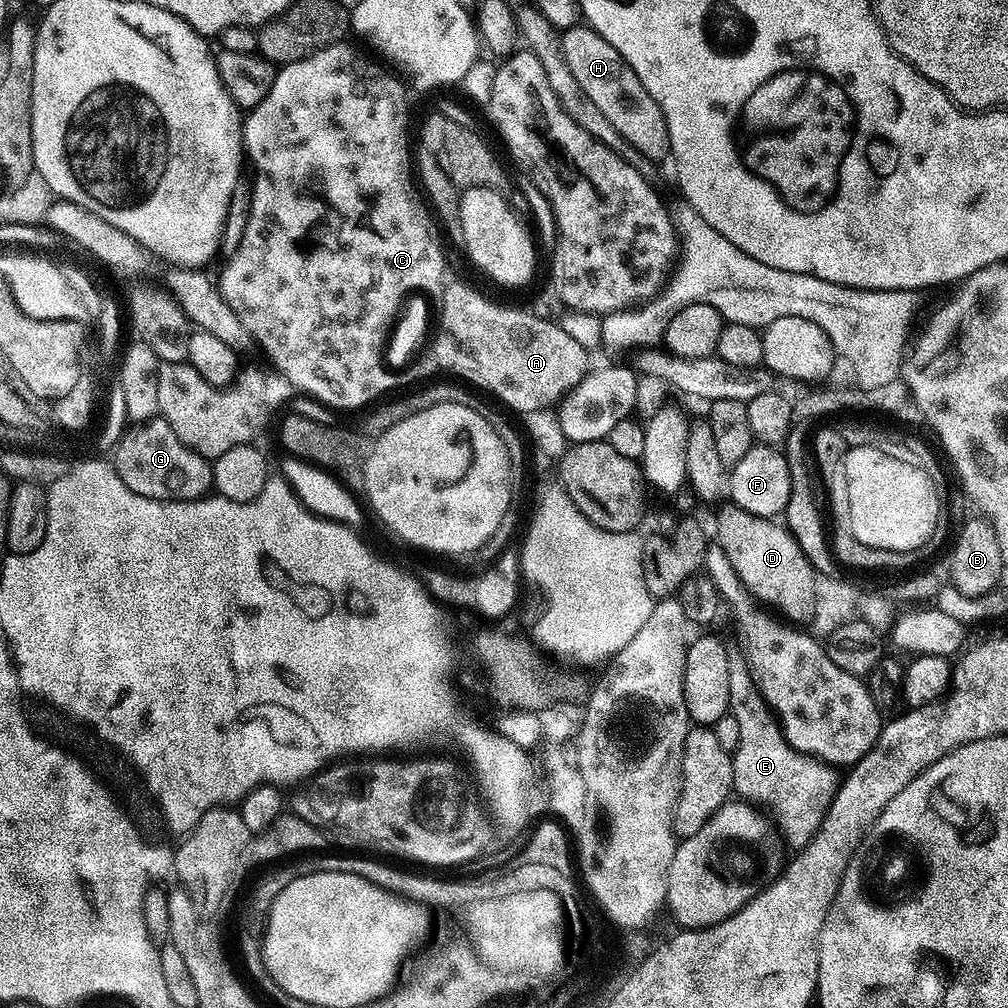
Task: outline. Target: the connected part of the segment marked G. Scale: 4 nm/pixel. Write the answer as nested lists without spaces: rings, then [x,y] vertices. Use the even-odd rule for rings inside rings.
[[[163,418],[133,423],[115,443],[114,451],[116,453],[110,456],[110,463],[118,478],[122,478],[134,494],[155,500],[198,500],[209,495],[204,484],[213,487],[213,465],[210,463],[204,468],[198,453],[182,443]]]

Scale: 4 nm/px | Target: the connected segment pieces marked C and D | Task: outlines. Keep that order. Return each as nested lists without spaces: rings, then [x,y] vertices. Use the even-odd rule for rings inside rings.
[[[341,42],[318,50],[304,60],[283,65],[277,71],[274,86],[270,86],[270,94],[266,94],[266,98],[262,98],[262,102],[258,102],[258,106],[254,106],[242,120],[246,160],[250,168],[252,164],[253,170],[256,171],[256,181],[253,182],[252,188],[250,187],[252,205],[250,218],[246,222],[246,234],[242,234],[238,250],[227,261],[228,266],[224,273],[218,276],[218,287],[224,301],[239,314],[249,337],[255,343],[256,340],[260,343],[261,350],[273,364],[269,365],[283,376],[295,391],[297,388],[300,392],[309,392],[332,408],[360,408],[368,403],[371,405],[381,399],[379,396],[383,392],[392,392],[395,389],[396,376],[386,373],[381,365],[380,342],[386,334],[385,327],[391,323],[397,300],[400,300],[405,290],[418,290],[421,294],[440,294],[446,283],[444,252],[436,245],[436,240],[428,229],[428,220],[424,217],[425,205],[414,183],[414,156],[412,160],[411,154],[408,153],[409,89],[399,75],[391,76],[383,68],[385,65],[380,64],[375,64],[370,57],[363,56],[358,49],[351,48],[348,42]]]
[[[733,504],[723,505],[720,509],[716,542],[722,546],[743,584],[757,600],[781,615],[790,612],[788,620],[791,623],[807,625],[808,616],[816,606],[814,598],[820,598],[826,580],[820,580],[818,574],[812,572],[814,566],[802,553],[797,540],[773,519],[750,514]]]

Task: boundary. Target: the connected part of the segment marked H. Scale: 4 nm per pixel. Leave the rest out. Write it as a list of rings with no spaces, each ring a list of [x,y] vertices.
[[[587,26],[563,29],[558,36],[558,49],[570,68],[573,85],[584,91],[585,98],[604,115],[605,122],[646,159],[667,161],[672,147],[666,118],[622,54]]]

